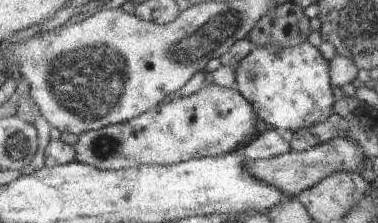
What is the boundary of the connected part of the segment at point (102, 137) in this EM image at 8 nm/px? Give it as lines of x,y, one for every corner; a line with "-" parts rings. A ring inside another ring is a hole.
216,83
206,85
189,96
173,97
138,115
128,123
119,123
103,127
96,131
88,131
79,135
75,145
77,161
97,167
101,170
125,170
141,165
171,166
180,162
204,157
218,157
238,149
242,143
248,141
256,133
258,114
254,106
238,91
236,86
226,89
218,87

